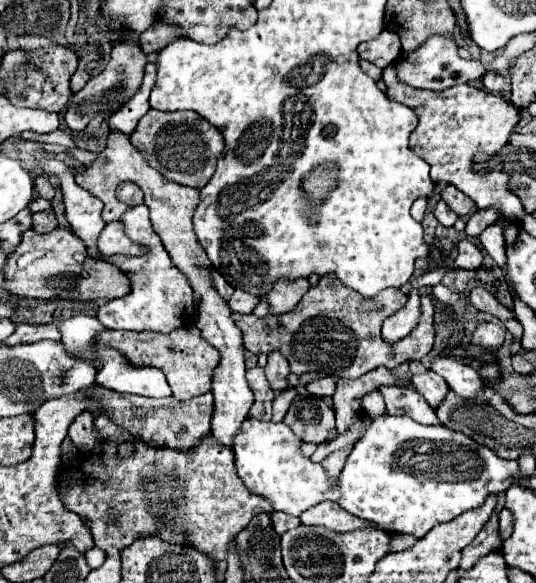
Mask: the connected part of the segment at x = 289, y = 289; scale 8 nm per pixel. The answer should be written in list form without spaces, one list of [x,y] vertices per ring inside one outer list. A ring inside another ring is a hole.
[[[308,279],[278,281],[278,285],[274,285],[274,289],[266,297],[266,301],[272,305],[272,315],[282,315],[294,309],[294,305],[308,291],[308,287]]]

